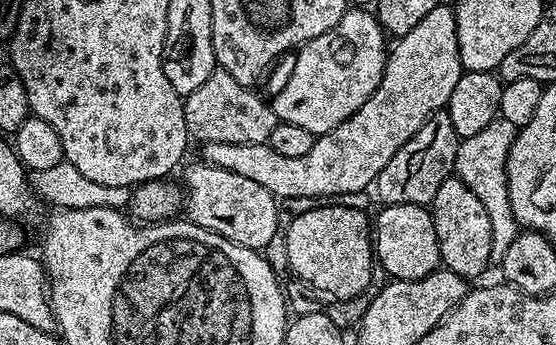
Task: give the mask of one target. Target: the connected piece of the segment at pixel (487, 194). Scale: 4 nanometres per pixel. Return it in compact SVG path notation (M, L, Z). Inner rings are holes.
M504 119L493 120L484 126L472 138L461 138L456 150L456 162L454 172L458 179L480 198L484 211L488 213L488 219L492 221L492 257L501 262L508 246L512 246L512 238L516 238L520 231L517 218L512 214L512 202L508 198L508 154L512 150L512 142L516 135L516 129L512 122Z

